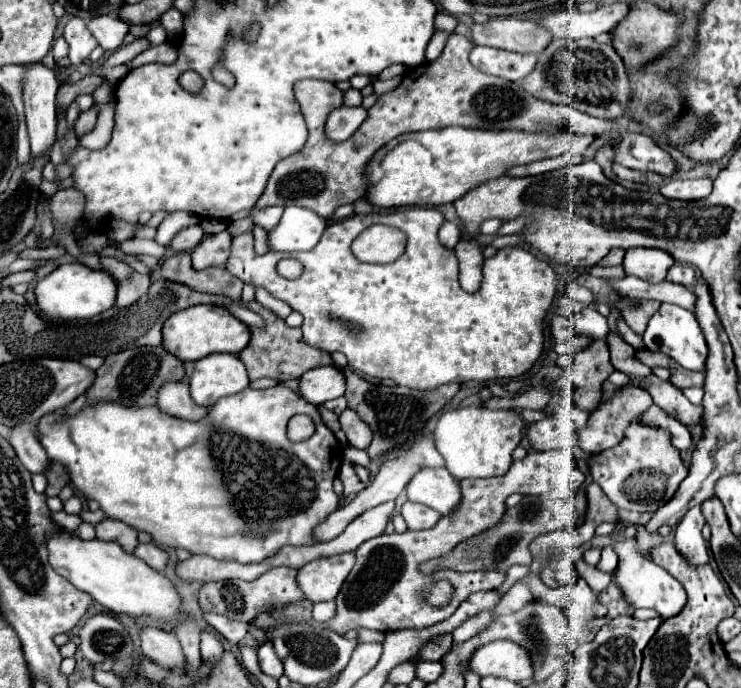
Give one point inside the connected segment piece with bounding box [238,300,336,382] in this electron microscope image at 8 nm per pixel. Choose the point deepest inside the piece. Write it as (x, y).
(277, 351)

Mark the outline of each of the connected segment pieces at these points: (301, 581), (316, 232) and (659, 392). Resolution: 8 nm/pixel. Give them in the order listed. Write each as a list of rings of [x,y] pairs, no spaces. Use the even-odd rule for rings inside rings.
[[[340,554],[330,558],[312,560],[298,570],[298,588],[304,592],[310,602],[328,602],[334,600],[340,592],[348,572],[352,570],[354,554]]]
[[[298,206],[284,208],[278,226],[270,232],[270,252],[298,252],[312,250],[322,232],[326,228],[326,220],[316,216],[316,212]]]
[[[650,374],[642,378],[642,386],[652,396],[654,404],[660,406],[668,416],[676,418],[684,426],[700,428],[700,416],[704,416],[704,410],[700,406],[690,404],[682,394],[682,390],[678,390],[674,384],[664,382],[658,376]]]

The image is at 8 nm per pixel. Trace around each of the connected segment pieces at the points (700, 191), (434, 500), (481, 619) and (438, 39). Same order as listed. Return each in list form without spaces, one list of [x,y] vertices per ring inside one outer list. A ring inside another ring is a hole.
[[[712,178],[698,180],[672,180],[660,188],[660,192],[670,200],[704,200],[712,192]]]
[[[424,468],[406,486],[408,500],[434,508],[442,516],[458,508],[462,494],[460,482],[446,468]]]
[[[493,610],[482,611],[452,632],[453,644],[459,644],[480,633],[491,621]]]
[[[436,32],[436,34],[430,38],[428,48],[426,48],[425,51],[425,58],[428,62],[436,60],[436,58],[442,54],[442,50],[444,50],[448,38],[450,38],[450,32]],[[428,52],[430,52],[430,54],[428,54]]]

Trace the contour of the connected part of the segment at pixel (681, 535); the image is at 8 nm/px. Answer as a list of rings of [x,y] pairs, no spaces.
[[[696,506],[686,512],[684,520],[680,520],[680,524],[676,526],[676,532],[674,532],[674,544],[676,544],[678,552],[682,556],[686,556],[686,560],[690,564],[696,564],[696,566],[708,562],[706,542],[700,534],[704,524],[706,524],[704,514],[702,514],[700,506]]]

